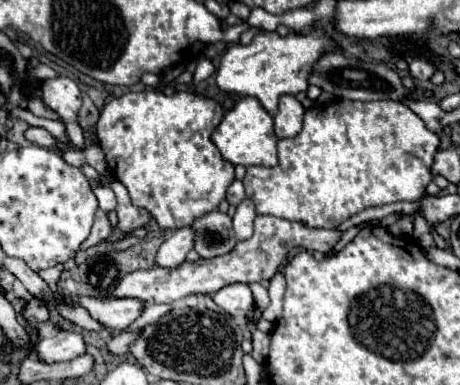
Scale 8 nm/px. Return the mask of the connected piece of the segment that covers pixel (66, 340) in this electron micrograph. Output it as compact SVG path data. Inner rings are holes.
M57 331L53 337L41 339L37 343L37 353L43 363L69 361L85 353L85 341L81 333L75 331Z

